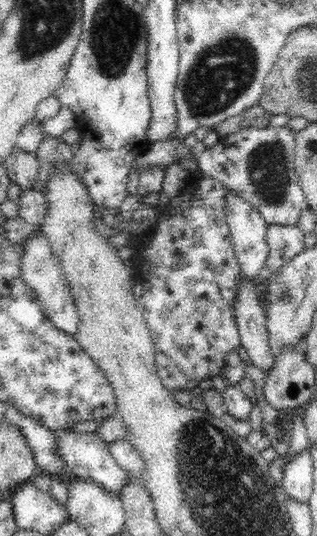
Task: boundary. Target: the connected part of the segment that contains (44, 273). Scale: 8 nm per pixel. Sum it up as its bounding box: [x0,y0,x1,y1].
[20,233,79,337]

